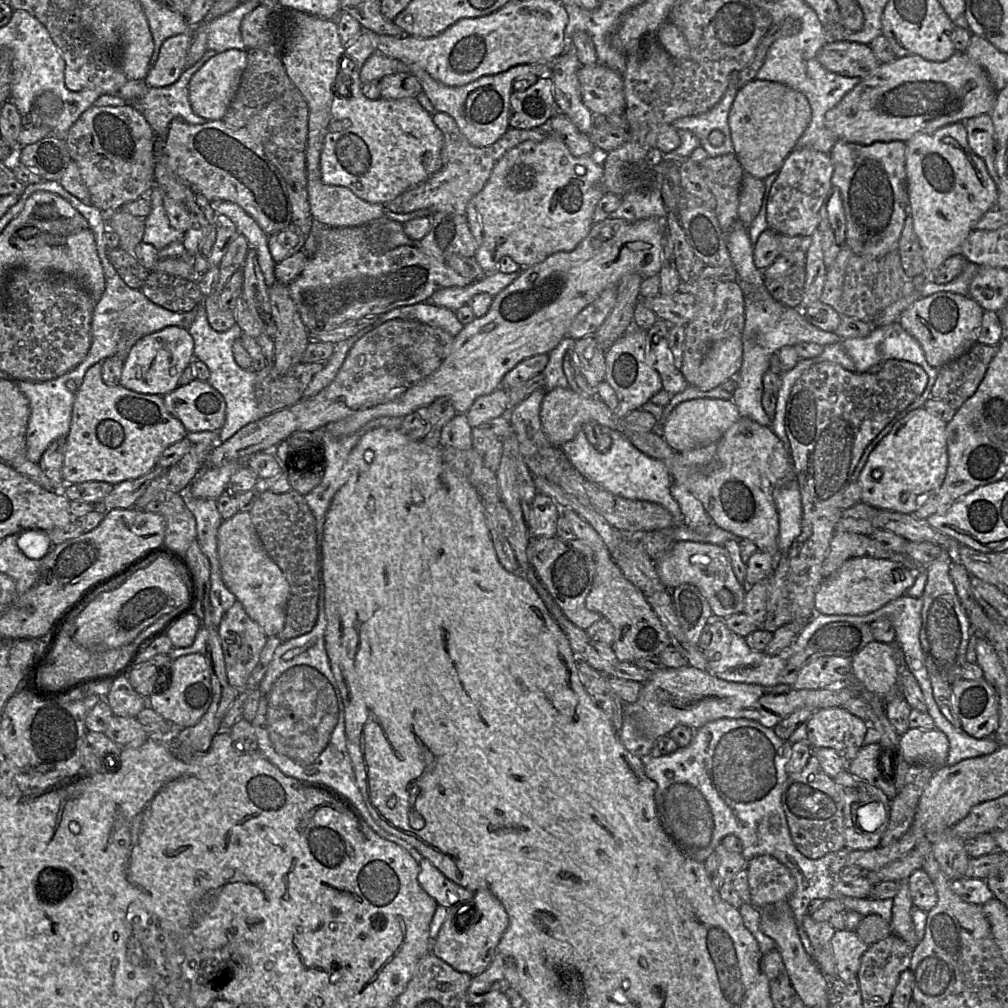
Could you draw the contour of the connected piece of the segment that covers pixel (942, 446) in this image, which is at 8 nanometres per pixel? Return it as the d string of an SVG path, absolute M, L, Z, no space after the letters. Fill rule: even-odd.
M924 407L912 410L899 420L870 453L857 479L861 488L860 502L877 509L906 514L911 514L918 509L925 502L923 494L937 490L945 478L948 465L946 425L946 422L929 413ZM874 469L882 471L882 476L879 479L872 477Z

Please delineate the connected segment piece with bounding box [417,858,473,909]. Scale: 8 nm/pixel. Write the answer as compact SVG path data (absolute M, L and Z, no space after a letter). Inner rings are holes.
M422 858L419 866L418 883L437 904L448 909L473 897L471 891L445 877L428 859Z

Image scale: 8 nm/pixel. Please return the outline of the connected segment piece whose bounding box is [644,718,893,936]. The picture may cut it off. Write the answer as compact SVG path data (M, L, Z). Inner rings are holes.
M721 718L706 723L701 728L695 729L692 740L685 747L679 747L674 752L668 755L660 755L658 757L652 757L645 759L644 771L648 778L653 780L657 784L657 789L654 794L654 800L656 804L657 816L659 823L664 830L665 834L669 837L675 847L682 852L685 856L699 861L704 862L707 857L714 852L715 848L721 843L722 839L727 835L734 835L738 837L742 843L741 854L745 858L746 862L759 855L770 855L784 864L790 871L791 875L795 879L796 886L788 898L788 903L793 911L795 924L799 936L806 936L806 932L803 928L803 918L808 913L808 904L813 899L841 899L844 903L845 912L856 911L863 917L869 914L878 914L886 922L890 923L892 920L892 908L893 899L871 899L871 898L855 898L849 896L842 896L834 889L834 881L837 875L833 875L829 870L830 863L835 859L836 853L828 853L825 856L818 859L809 859L805 857L801 852L798 851L790 835L788 824L786 821L785 813L781 804L781 796L783 791L783 785L787 779L786 764L791 755L791 745L788 740L783 740L778 737L772 728L767 728L760 724L758 721L749 720L744 718Z

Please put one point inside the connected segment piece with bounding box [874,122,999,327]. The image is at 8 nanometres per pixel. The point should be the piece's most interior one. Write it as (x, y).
(950, 189)

